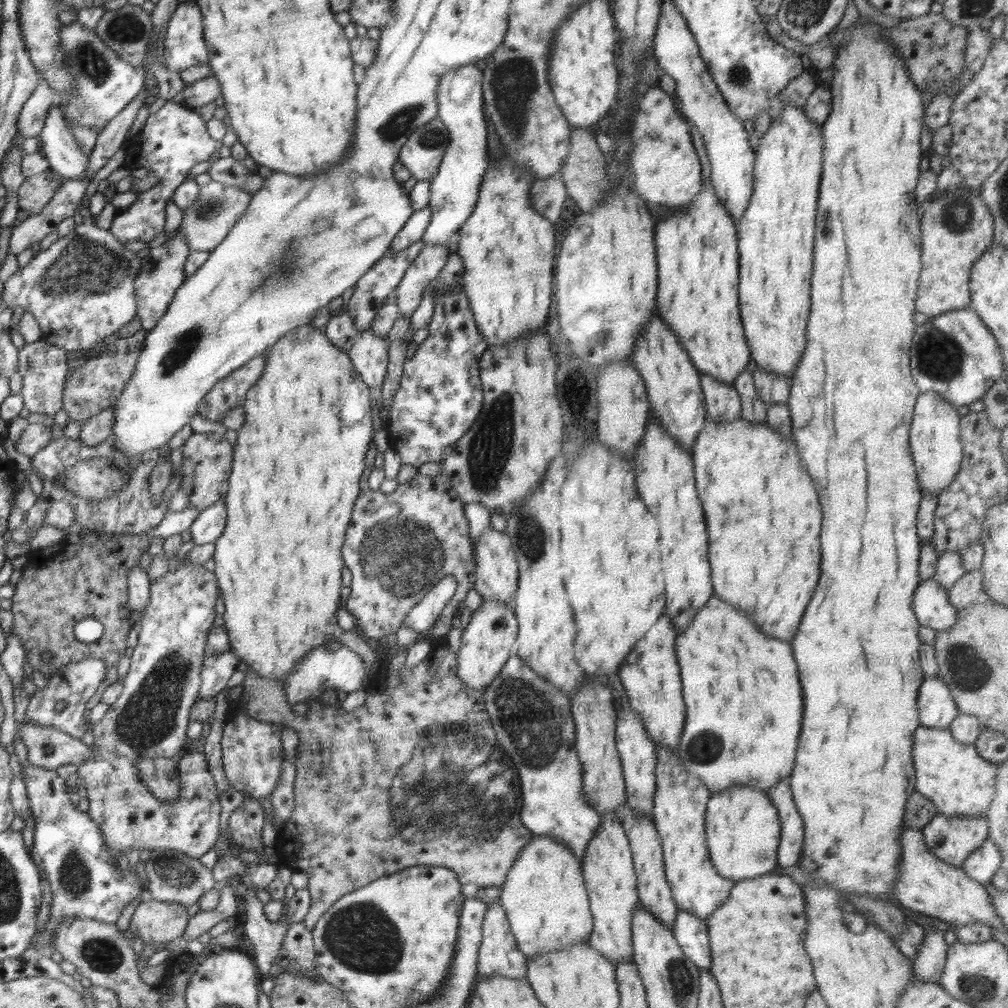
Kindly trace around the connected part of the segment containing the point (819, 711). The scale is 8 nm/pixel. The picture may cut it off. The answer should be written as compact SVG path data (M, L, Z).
M860 17L854 23L858 33L850 43L836 53L830 65L834 68L832 79L832 112L823 122L822 139L822 176L816 212L816 228L814 232L814 254L811 274L810 314L806 325L806 347L802 357L794 369L794 377L790 378L789 412L791 415L791 432L799 448L799 456L811 476L822 511L821 525L821 573L814 594L798 625L798 632L792 638L794 658L798 665L799 681L802 685L804 710L802 728L796 750L795 765L790 779L790 790L794 797L796 811L804 821L804 838L800 861L800 871L804 878L813 882L826 882L833 890L849 894L867 894L873 898L889 900L893 894L893 885L897 882L897 866L900 861L900 835L904 826L904 811L908 797L914 793L916 774L912 756L914 733L918 728L918 691L924 675L920 664L920 625L914 614L914 593L918 588L919 556L921 539L917 532L917 512L922 492L918 487L918 475L911 458L909 433L913 422L913 411L920 390L916 387L910 373L910 348L914 338L915 298L918 292L921 263L921 221L916 205L915 187L920 178L920 160L924 151L920 148L922 125L925 110L922 104L922 92L910 80L910 72L897 53L886 45L872 26L860 26L860 23L871 23Z

